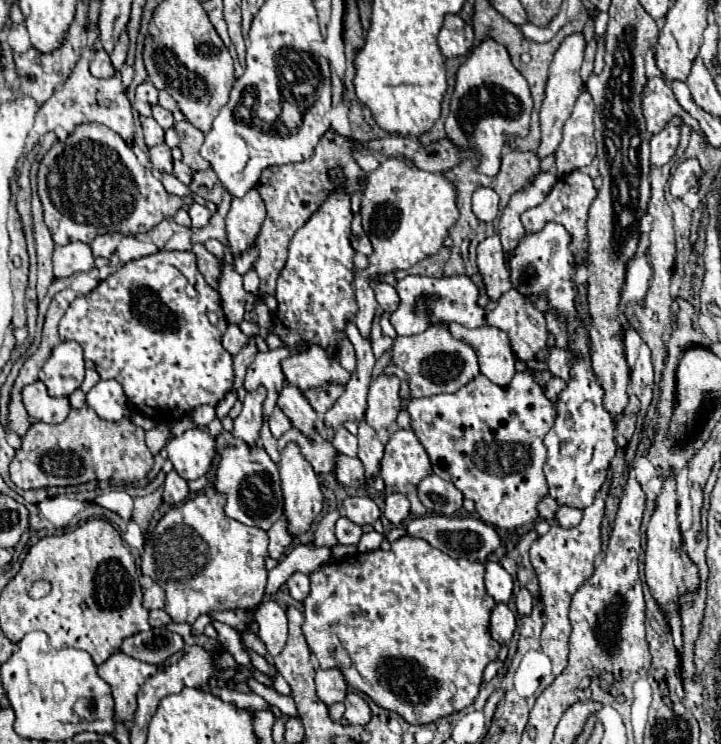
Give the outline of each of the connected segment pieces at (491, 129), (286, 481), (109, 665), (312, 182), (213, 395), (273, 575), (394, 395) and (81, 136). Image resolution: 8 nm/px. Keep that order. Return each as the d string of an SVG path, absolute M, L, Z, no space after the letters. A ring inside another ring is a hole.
M485 38L475 46L457 72L457 84L451 98L451 112L445 120L445 130L455 144L475 144L479 152L471 158L481 158L479 170L487 176L495 176L501 164L501 152L509 138L525 136L529 128L529 116L533 110L531 92L527 80L511 64L509 52L493 38Z
M289 442L281 450L279 472L281 472L281 488L283 488L283 496L285 496L285 516L289 520L289 532L297 536L301 532L307 532L313 518L321 512L323 494L321 494L319 476L313 472L311 464L303 458L303 454L295 442Z
M123 652L111 654L101 666L99 676L111 686L115 698L115 716L125 724L135 716L137 692L143 682L158 673L158 665L143 664Z
M325 132L323 138L319 140L319 144L315 146L311 158L307 158L303 162L271 166L271 168L263 170L263 174L259 178L259 192L267 206L267 218L257 236L259 260L255 264L255 272L261 280L257 300L265 300L265 296L275 296L275 282L287 262L287 246L289 246L291 238L311 218L315 208L319 208L319 204L323 202L323 196L327 196L327 188L331 188L331 180L329 180L327 172L333 166L345 168L345 180L347 180L349 192L353 192L357 188L357 178L365 176L365 172L355 164L353 156L351 156L353 146L355 144L351 140L345 140L343 136L339 136L335 132Z
M167 250L117 268L91 294L75 298L59 322L59 338L63 342L77 342L83 348L83 356L95 362L101 380L117 380L125 390L129 406L155 422L179 420L201 404L217 406L233 390L233 356L221 346L225 330L227 320L219 304L219 294L195 268L195 256L191 252ZM209 314L217 316L215 324L209 320Z
M295 546L285 560L279 562L277 568L273 568L269 572L269 582L265 586L265 596L271 596L279 590L279 586L293 574L293 572L303 572L303 574L311 574L315 572L315 568L333 562L331 558L331 550L329 548L309 548L309 546Z
M377 376L371 382L369 388L369 400L367 400L367 414L365 420L371 424L371 428L381 430L387 428L395 422L399 410L401 410L401 400L399 400L399 378L397 376Z
M81 124L65 142L57 140L43 156L37 180L39 198L45 212L45 224L53 236L53 242L59 246L75 240L89 244L97 236L111 232L119 232L125 236L147 232L167 216L175 216L183 204L179 196L165 192L161 180L149 168L139 164L137 156L121 140L121 136L115 136L115 132L103 128L103 124Z

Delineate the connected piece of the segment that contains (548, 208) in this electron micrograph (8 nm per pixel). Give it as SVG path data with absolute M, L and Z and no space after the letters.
M571 172L571 174L563 176L563 178L559 178L559 182L553 186L553 190L549 192L549 196L539 206L529 208L529 210L523 212L521 222L525 226L525 232L539 232L539 228L543 228L543 224L547 220L555 220L555 222L563 224L571 232L571 236L573 236L571 250L575 252L575 264L581 266L585 250L587 250L587 230L585 230L587 212L589 212L591 202L595 200L595 196L597 196L597 190L593 188L593 180L587 174L583 174L583 172Z

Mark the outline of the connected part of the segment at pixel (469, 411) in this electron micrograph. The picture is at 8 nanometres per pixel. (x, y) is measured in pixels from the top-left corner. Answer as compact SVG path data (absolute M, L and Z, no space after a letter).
M529 370L517 372L511 384L503 388L479 374L467 388L459 388L455 394L413 398L411 404L407 404L407 410L413 418L413 432L431 458L433 472L439 478L453 482L465 498L473 500L475 510L485 524L493 524L495 528L517 528L539 518L537 502L547 496L547 480L543 476L547 450L543 438L555 420L555 406L545 398L545 388L531 378Z

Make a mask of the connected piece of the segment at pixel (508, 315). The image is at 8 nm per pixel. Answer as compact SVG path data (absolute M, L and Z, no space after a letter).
M513 288L503 292L497 306L485 316L485 320L489 326L495 326L509 336L511 348L521 360L531 360L545 348L545 316L537 308L527 308L527 304L523 304L523 296Z

